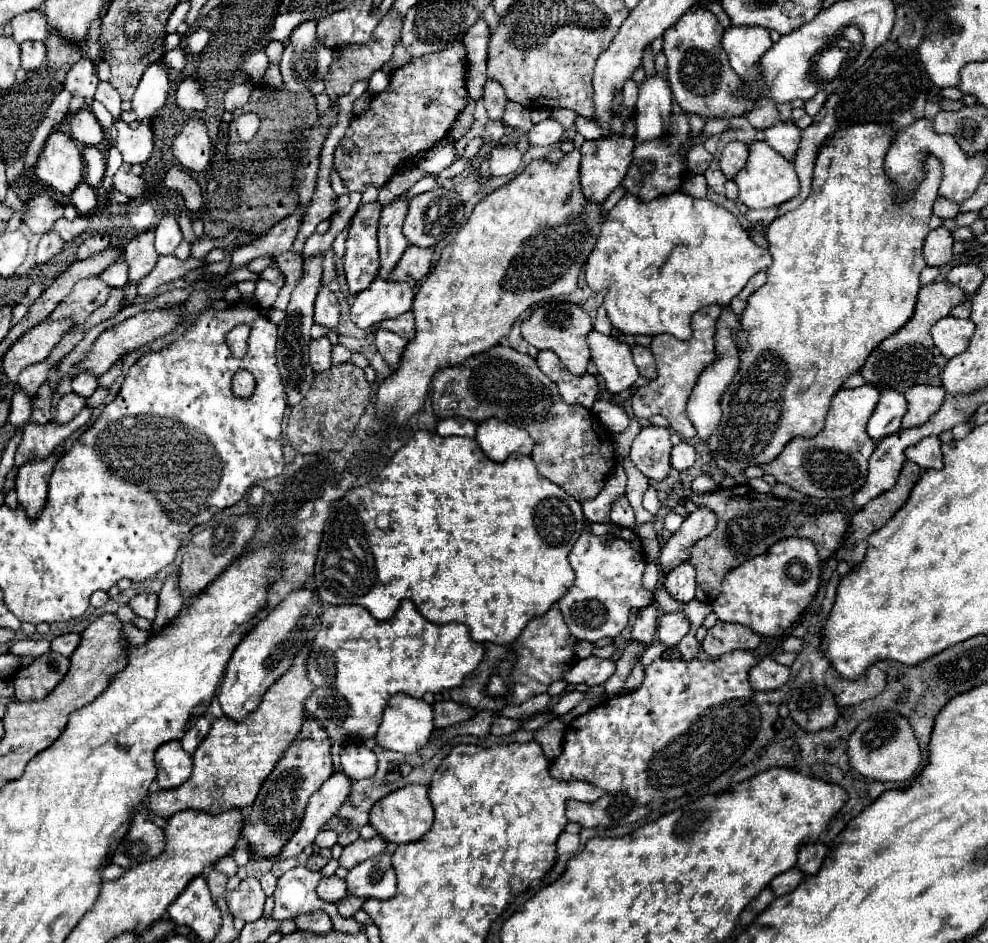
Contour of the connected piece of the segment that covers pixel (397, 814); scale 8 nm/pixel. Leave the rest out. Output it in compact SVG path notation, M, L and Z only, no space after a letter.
M410 784L404 786L388 796L384 796L380 802L374 804L370 812L370 826L378 830L378 836L384 838L390 844L402 844L402 842L412 842L420 840L432 826L434 812L432 804L428 800L428 788L420 784Z

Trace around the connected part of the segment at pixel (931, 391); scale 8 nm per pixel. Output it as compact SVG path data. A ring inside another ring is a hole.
M912 386L904 390L904 398L908 402L908 410L902 418L902 428L912 428L924 424L942 404L946 390L942 386Z

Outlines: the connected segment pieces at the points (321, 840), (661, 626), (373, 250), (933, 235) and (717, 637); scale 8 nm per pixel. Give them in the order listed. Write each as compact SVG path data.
M322 830L318 836L316 836L316 846L320 846L320 848L332 848L334 844L336 844L336 838L338 838L338 834L334 832L334 830Z
M664 614L658 622L658 630L656 630L656 636L658 636L658 642L666 644L666 646L676 646L690 630L690 622L684 614Z
M380 202L360 204L358 212L352 218L352 226L346 238L346 254L344 254L344 272L348 280L350 294L358 294L376 280L376 272L380 268L378 260L378 218L380 218Z
M936 228L930 230L930 234L924 240L922 246L924 260L928 266L944 266L952 258L952 236L946 228Z
M716 622L714 628L708 630L702 648L710 658L718 658L732 650L754 650L760 644L760 636L742 624Z

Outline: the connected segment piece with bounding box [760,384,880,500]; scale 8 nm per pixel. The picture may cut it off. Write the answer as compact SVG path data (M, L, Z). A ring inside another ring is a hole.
M870 384L852 390L840 390L832 398L826 426L814 438L792 438L778 458L760 466L766 474L772 474L776 482L788 484L806 496L834 498L854 494L868 476L868 458L874 452L874 440L866 434L866 422L874 412L880 398L880 390Z

